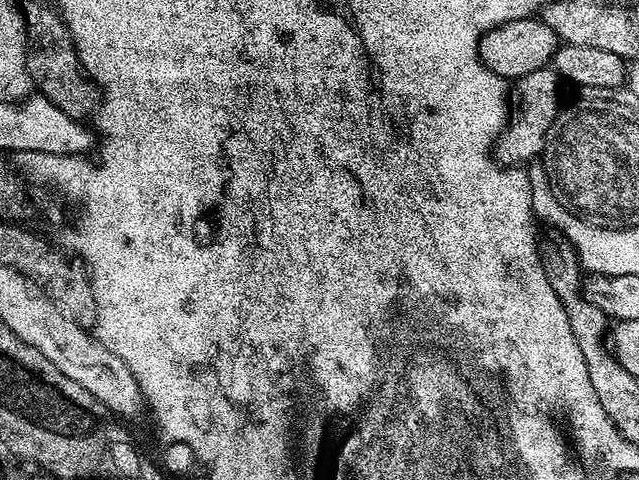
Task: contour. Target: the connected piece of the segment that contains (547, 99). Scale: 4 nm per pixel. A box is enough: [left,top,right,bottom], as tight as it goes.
[493,66,561,169]

